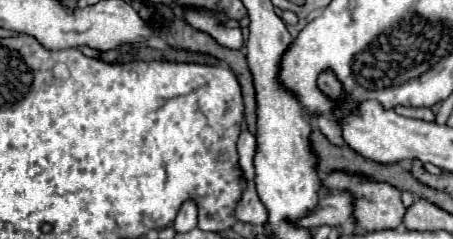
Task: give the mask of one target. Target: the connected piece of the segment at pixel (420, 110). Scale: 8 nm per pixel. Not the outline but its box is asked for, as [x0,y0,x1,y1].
[394,105,434,121]

